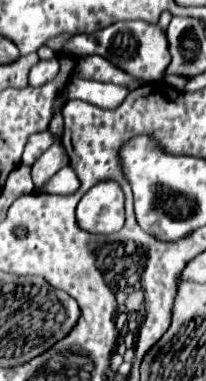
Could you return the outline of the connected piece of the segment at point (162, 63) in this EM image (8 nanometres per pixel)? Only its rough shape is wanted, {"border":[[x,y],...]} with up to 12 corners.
{"border":[[119,21],[61,53],[101,55],[141,81],[171,63],[165,31]]}

